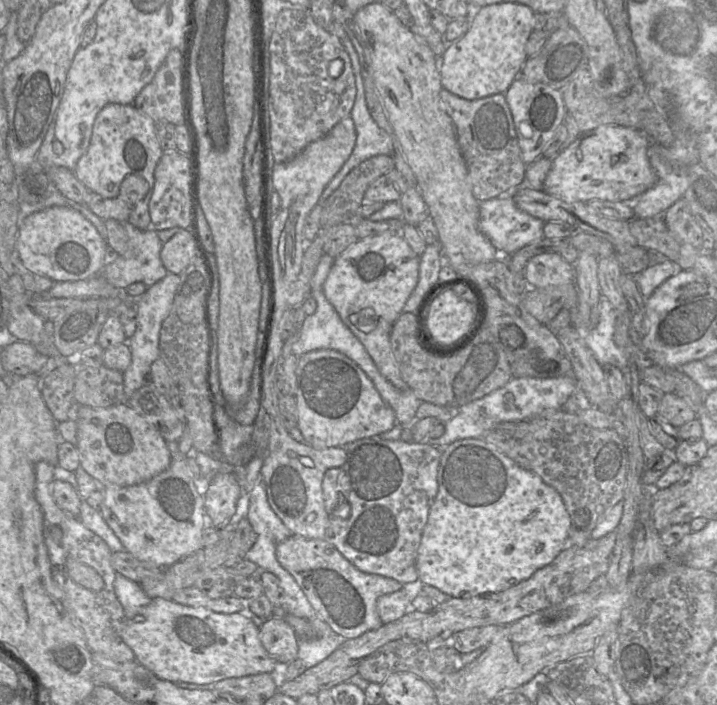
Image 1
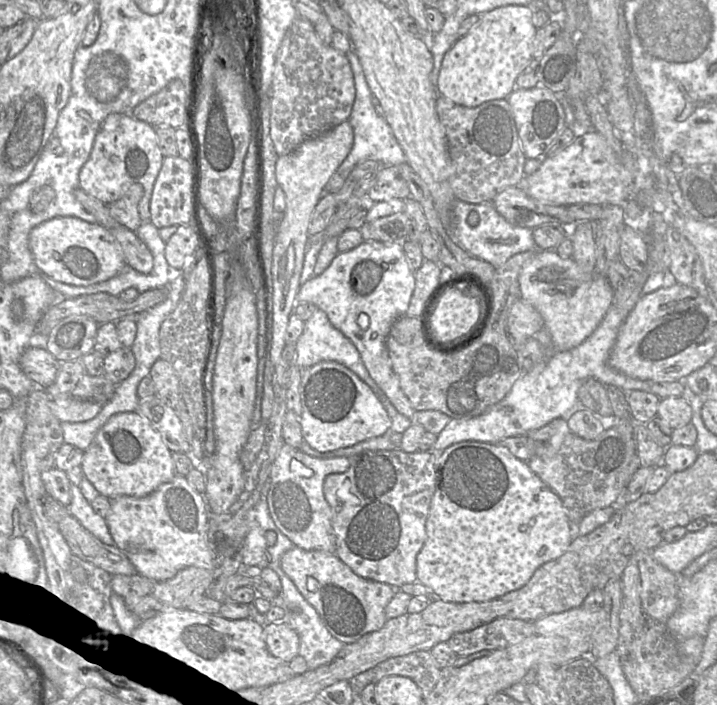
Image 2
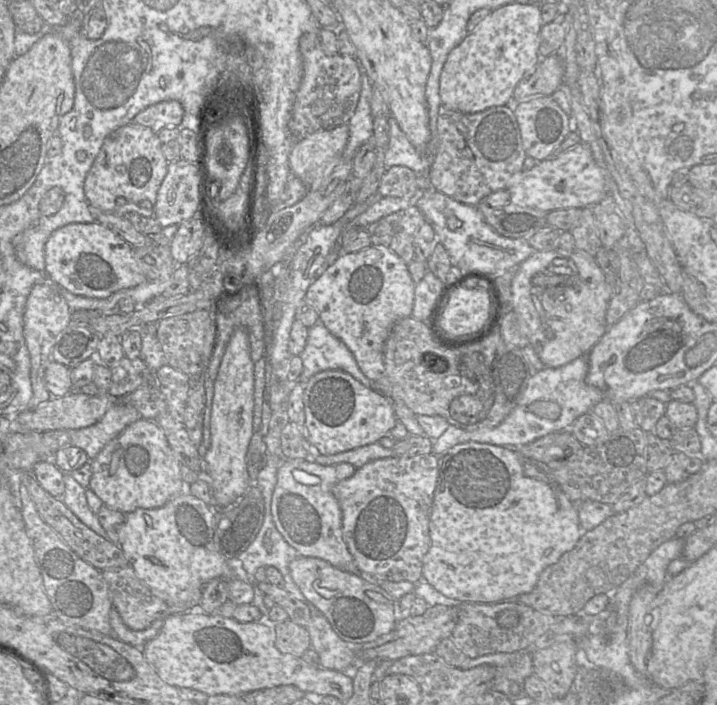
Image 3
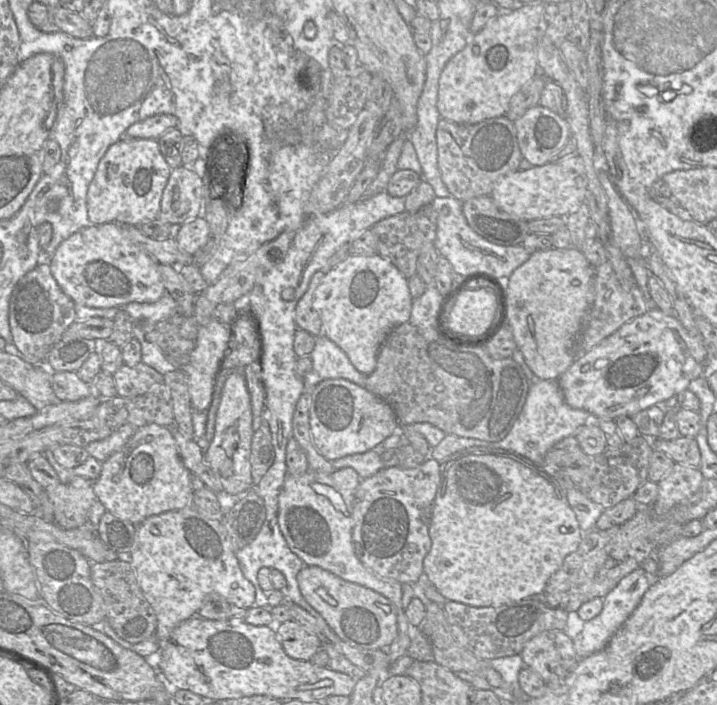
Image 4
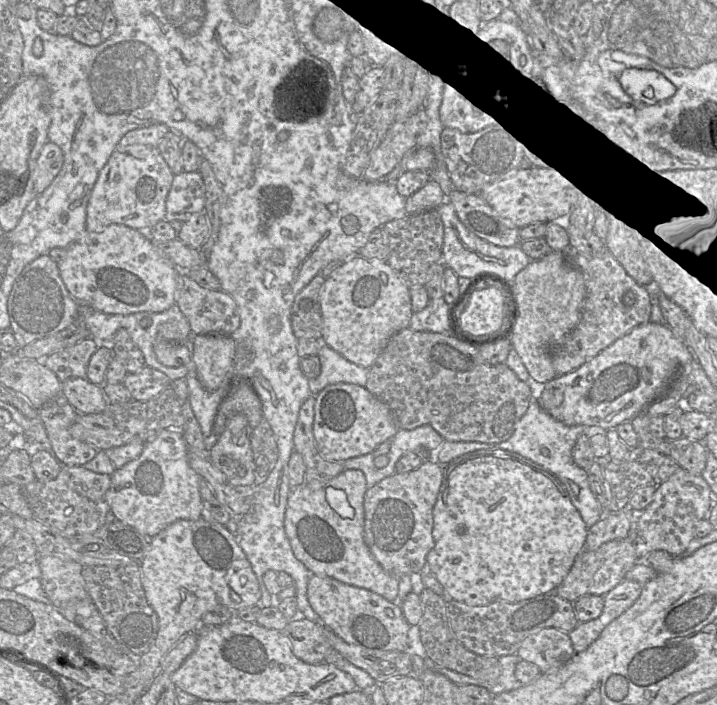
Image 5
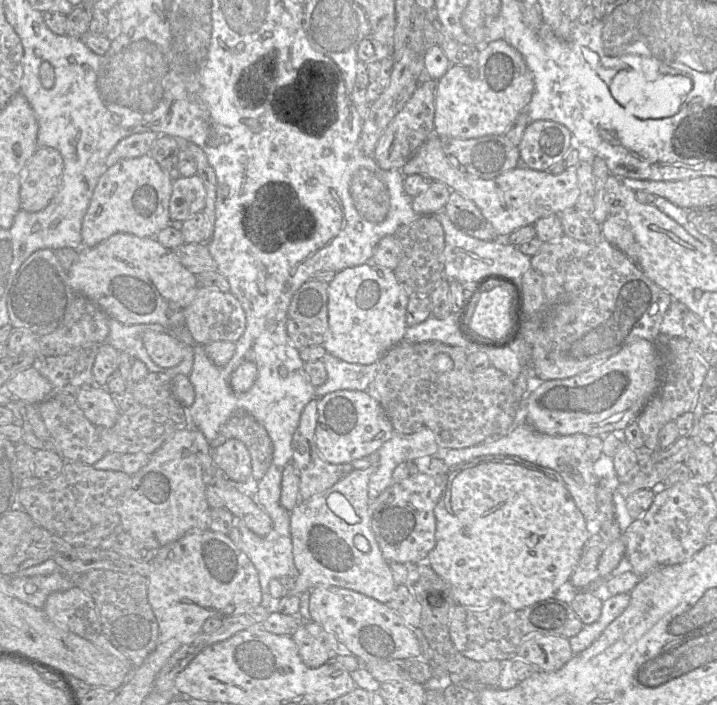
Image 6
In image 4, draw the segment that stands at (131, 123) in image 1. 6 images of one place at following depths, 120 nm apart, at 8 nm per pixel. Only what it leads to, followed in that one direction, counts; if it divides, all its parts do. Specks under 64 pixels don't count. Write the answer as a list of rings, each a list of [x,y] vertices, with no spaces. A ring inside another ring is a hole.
[[[125,135],[108,148],[89,184],[86,203],[90,223],[138,226],[158,218],[162,193],[171,170],[157,140]]]

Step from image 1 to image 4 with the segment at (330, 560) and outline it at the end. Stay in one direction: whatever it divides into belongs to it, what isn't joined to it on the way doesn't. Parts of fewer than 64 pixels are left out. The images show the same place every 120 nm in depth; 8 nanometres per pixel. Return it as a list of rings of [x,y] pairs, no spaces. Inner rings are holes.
[[[305,565],[297,574],[297,581],[299,585],[300,592],[304,599],[307,601],[307,603],[312,606],[326,621],[327,625],[345,642],[349,643],[350,645],[359,648],[359,649],[371,649],[371,650],[376,650],[376,649],[382,649],[382,648],[387,648],[392,644],[392,642],[396,639],[398,635],[398,626],[397,626],[397,611],[394,603],[383,596],[382,594],[370,589],[366,588],[364,586],[361,586],[356,583],[348,582],[346,580],[341,579],[340,577],[334,575],[333,573],[324,570],[320,567],[317,566],[307,566]],[[376,602],[381,603],[382,605],[387,605],[390,608],[389,613],[385,613],[381,608],[379,608],[376,605]]]

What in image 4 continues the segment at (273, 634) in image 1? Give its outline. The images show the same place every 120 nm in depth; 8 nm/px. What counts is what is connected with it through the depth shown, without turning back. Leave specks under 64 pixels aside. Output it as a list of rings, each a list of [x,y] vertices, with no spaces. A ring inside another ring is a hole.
[[[293,619],[275,624],[275,632],[285,653],[293,659],[309,661],[322,648],[319,638]]]

